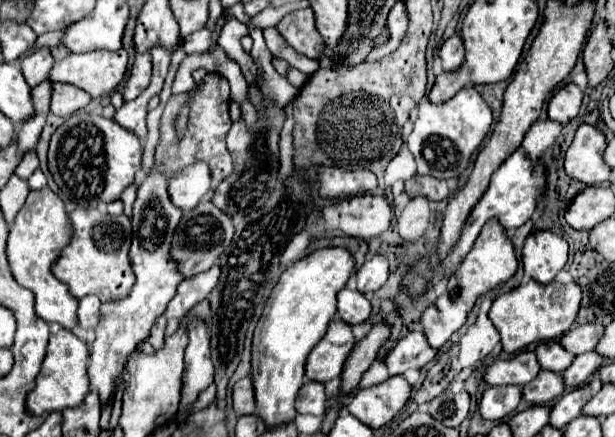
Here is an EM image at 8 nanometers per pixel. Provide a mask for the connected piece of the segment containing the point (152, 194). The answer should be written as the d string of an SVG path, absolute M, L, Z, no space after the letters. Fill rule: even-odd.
M157 168L147 174L147 178L139 184L137 200L133 206L133 244L131 244L131 264L135 272L135 284L127 298L119 302L107 302L101 306L101 320L95 328L97 338L91 346L91 360L87 366L91 386L97 388L101 406L105 408L115 390L115 378L123 372L123 364L129 354L149 336L155 320L165 312L167 304L177 294L177 286L181 284L181 274L175 268L175 262L169 258L169 244L177 222L181 220L181 210L175 208L167 194L167 176L157 172Z

